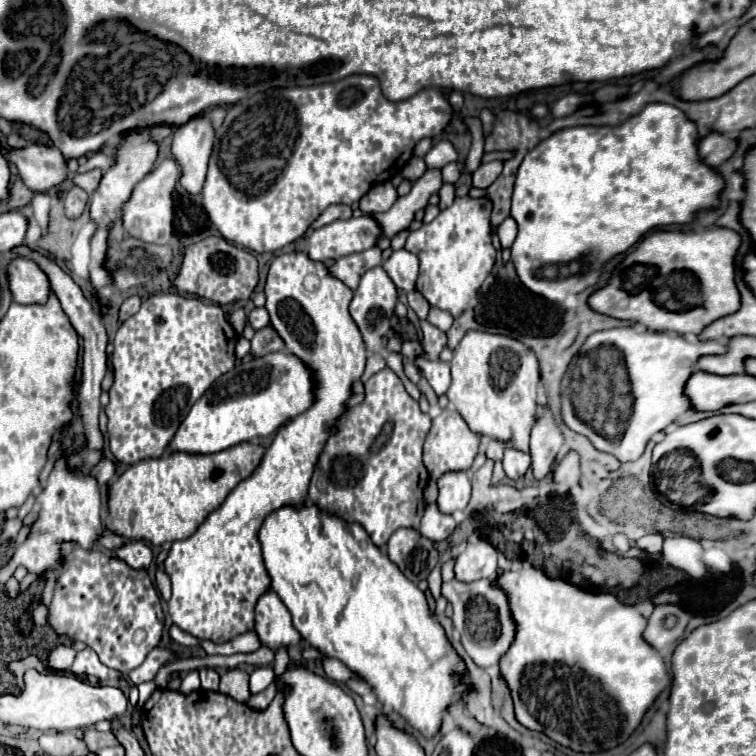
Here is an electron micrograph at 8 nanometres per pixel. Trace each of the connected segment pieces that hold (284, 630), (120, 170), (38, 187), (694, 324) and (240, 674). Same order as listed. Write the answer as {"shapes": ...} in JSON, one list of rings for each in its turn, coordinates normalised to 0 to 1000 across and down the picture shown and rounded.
{"shapes":[[[[357,780],[344,788],[339,802],[339,839],[349,854],[357,860],[381,857],[397,849],[394,833],[386,828],[381,804]]],[[[172,175],[169,180],[164,180],[164,185],[159,188],[156,204],[153,204],[153,217],[138,228],[138,235],[132,241],[132,246],[122,254],[119,262],[119,286],[122,291],[130,296],[124,312],[122,312],[122,336],[119,336],[119,368],[124,378],[146,378],[146,362],[143,357],[138,357],[138,336],[140,336],[140,315],[143,315],[143,302],[148,299],[151,291],[159,288],[161,280],[161,270],[172,262],[175,249],[201,225],[201,217],[209,206],[209,193],[201,185],[193,185],[188,180],[188,175]]],[[[48,188],[29,198],[11,198],[8,212],[24,222],[29,241],[42,254],[63,254],[90,235],[87,212],[79,198]]],[[[937,302],[929,307],[868,304],[849,315],[839,331],[828,333],[825,344],[810,360],[807,373],[778,392],[778,405],[786,413],[847,426],[860,437],[886,437],[897,442],[926,442],[939,426],[963,418],[979,407],[979,389],[971,376],[971,339],[979,325],[979,312],[966,302]]],[[[302,886],[294,897],[291,897],[291,915],[307,921],[315,929],[325,929],[331,923],[331,913],[328,913],[328,889],[323,886]]]]}

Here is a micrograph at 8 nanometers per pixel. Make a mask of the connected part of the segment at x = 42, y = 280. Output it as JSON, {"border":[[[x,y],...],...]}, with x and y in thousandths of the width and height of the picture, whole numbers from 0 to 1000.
{"border":[[[19,341],[11,349],[11,378],[24,402],[58,402],[63,397],[63,365],[37,341]]]}

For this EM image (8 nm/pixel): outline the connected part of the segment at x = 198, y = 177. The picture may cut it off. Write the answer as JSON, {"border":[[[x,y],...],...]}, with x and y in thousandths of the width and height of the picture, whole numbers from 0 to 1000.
{"border":[[[259,153],[233,169],[228,204],[238,220],[238,246],[249,257],[265,257],[280,193],[283,169],[272,153]]]}

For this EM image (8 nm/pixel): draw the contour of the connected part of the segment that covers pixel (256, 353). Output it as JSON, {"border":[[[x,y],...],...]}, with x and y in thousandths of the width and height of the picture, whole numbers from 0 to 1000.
{"border":[[[352,431],[349,437],[341,437],[333,447],[333,463],[331,468],[336,474],[344,474],[349,468],[357,468],[357,466],[368,466],[376,460],[376,450],[365,442],[365,437],[360,431]]]}

